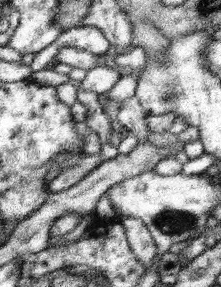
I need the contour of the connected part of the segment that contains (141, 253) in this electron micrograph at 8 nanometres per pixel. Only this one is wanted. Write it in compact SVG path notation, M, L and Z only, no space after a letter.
M124 216L120 218L120 224L124 227L127 241L136 258L142 262L146 270L154 267L156 243L144 222L138 218Z

